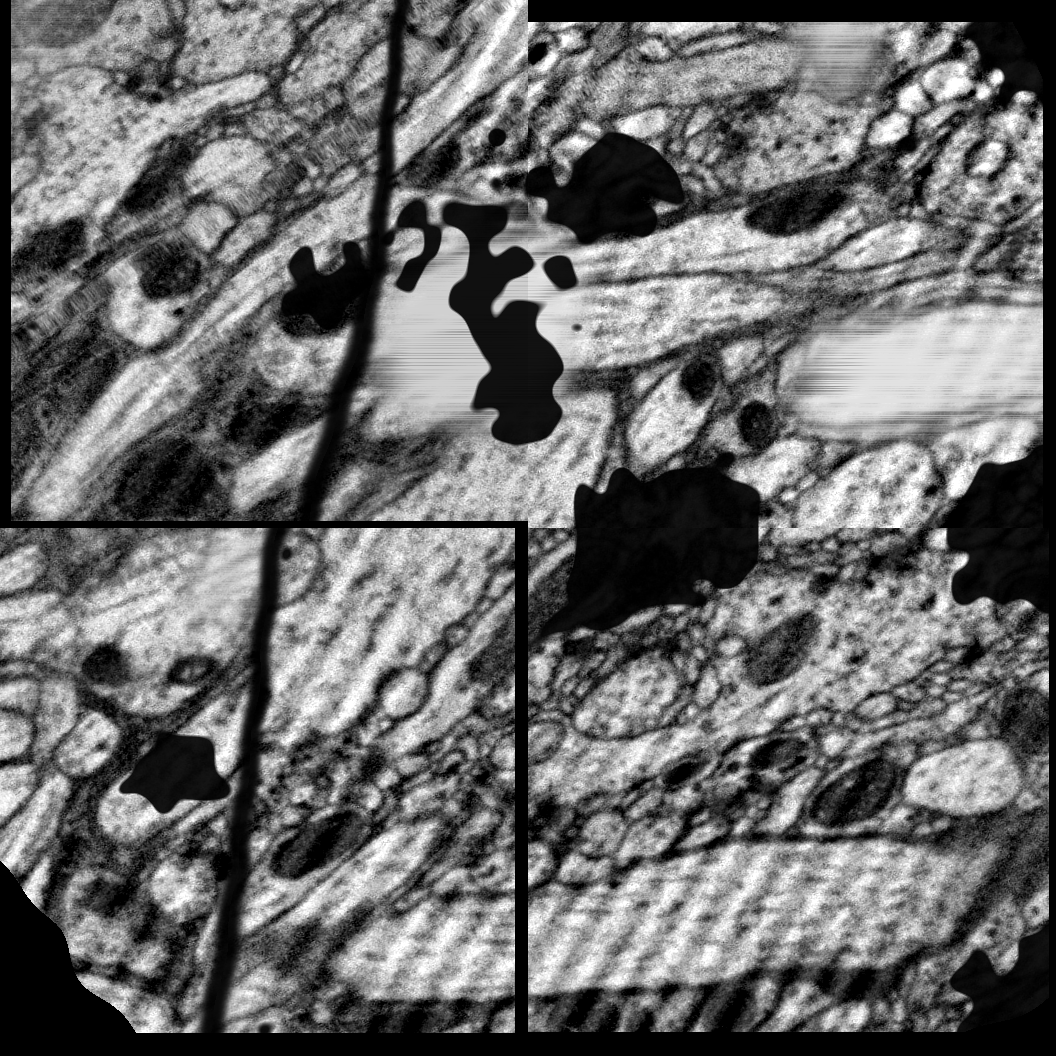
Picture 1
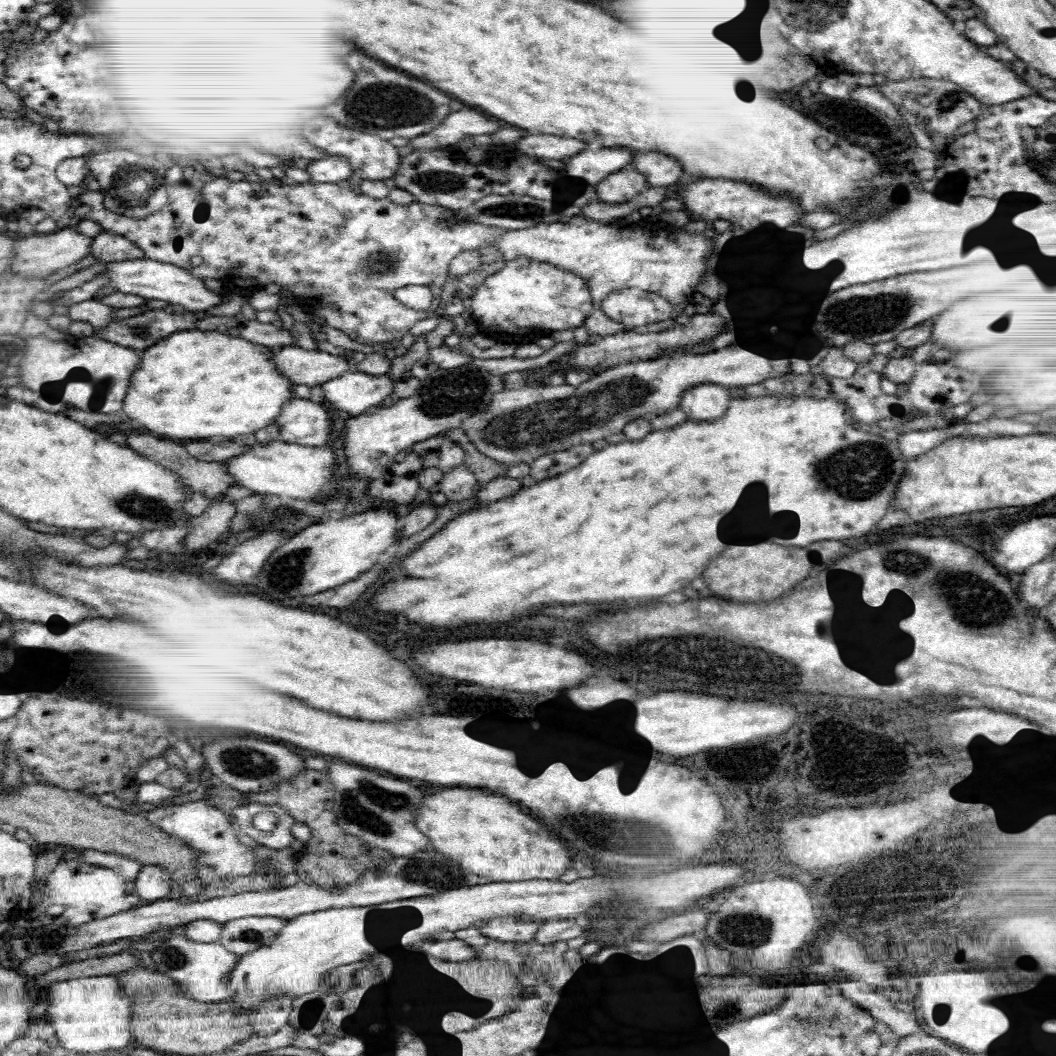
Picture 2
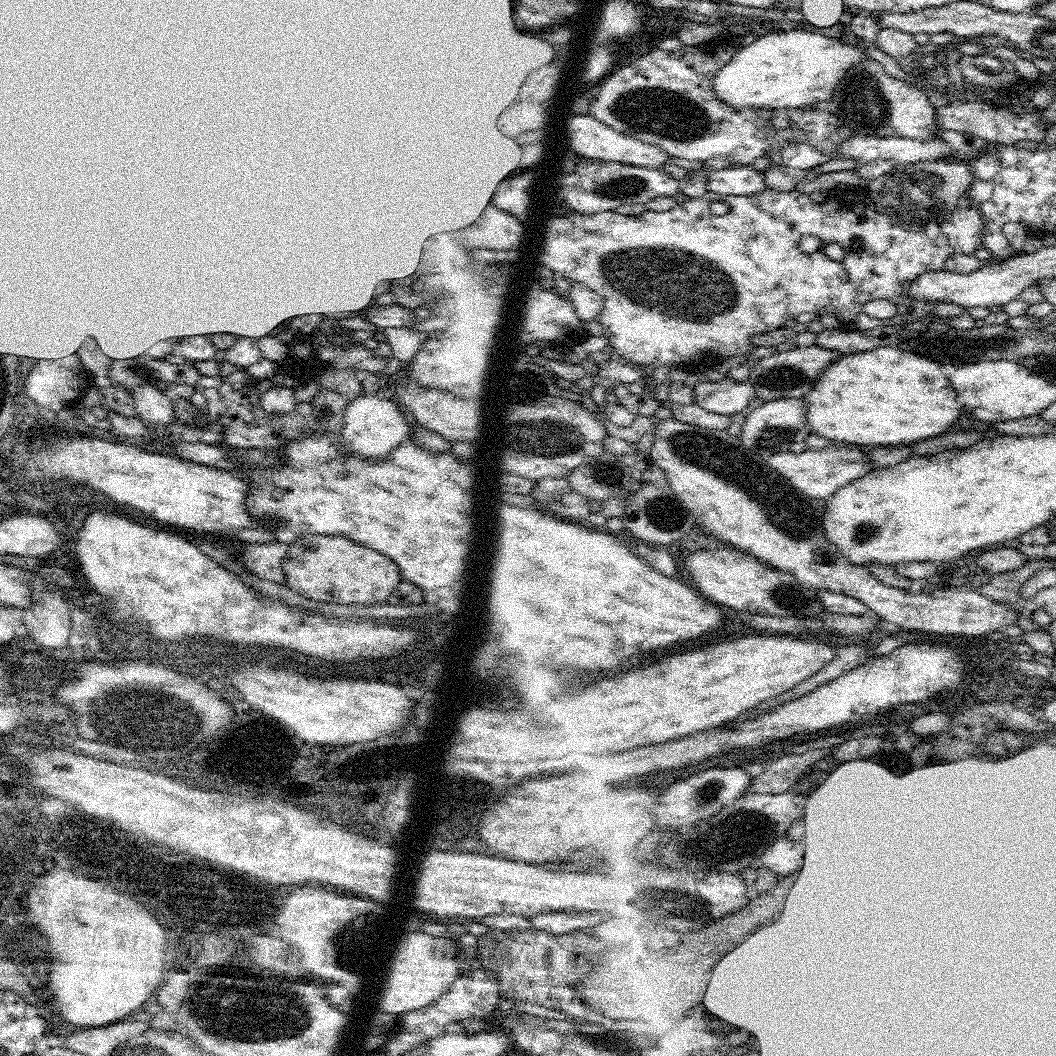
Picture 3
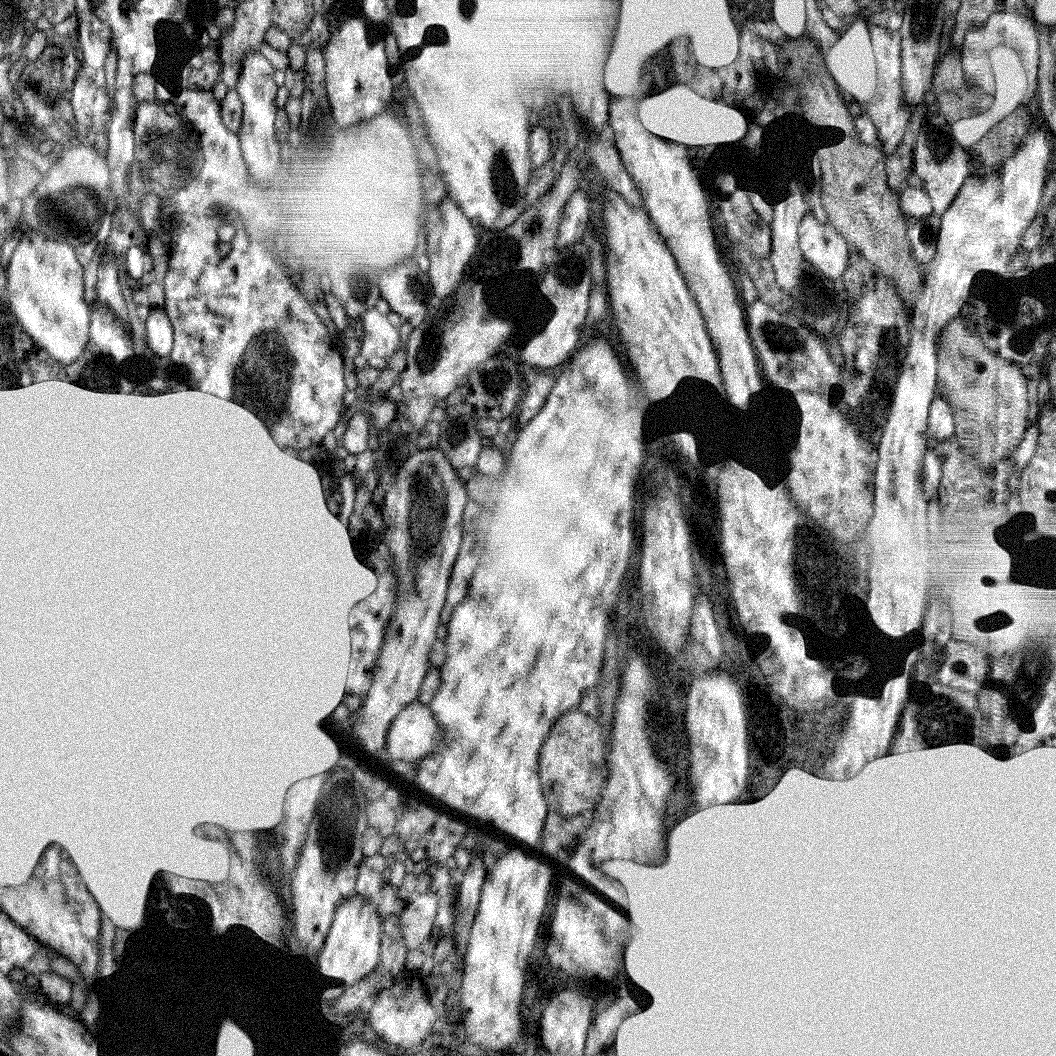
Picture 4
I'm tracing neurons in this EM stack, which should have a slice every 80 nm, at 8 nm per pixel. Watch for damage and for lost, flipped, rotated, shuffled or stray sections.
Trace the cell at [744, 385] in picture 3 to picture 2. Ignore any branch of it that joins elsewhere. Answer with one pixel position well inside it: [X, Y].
[354, 391]

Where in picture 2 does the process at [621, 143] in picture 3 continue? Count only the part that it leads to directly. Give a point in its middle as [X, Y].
[459, 124]

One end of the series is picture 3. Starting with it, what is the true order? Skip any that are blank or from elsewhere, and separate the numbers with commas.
3, 4, 1, 2

